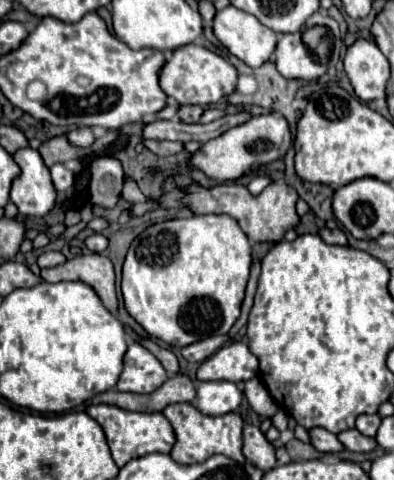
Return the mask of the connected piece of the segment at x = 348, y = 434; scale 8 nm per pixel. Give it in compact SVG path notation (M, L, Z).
M344 430L344 434L338 434L340 442L352 450L352 452L370 452L370 450L378 450L378 442L374 438L362 436L358 430Z

